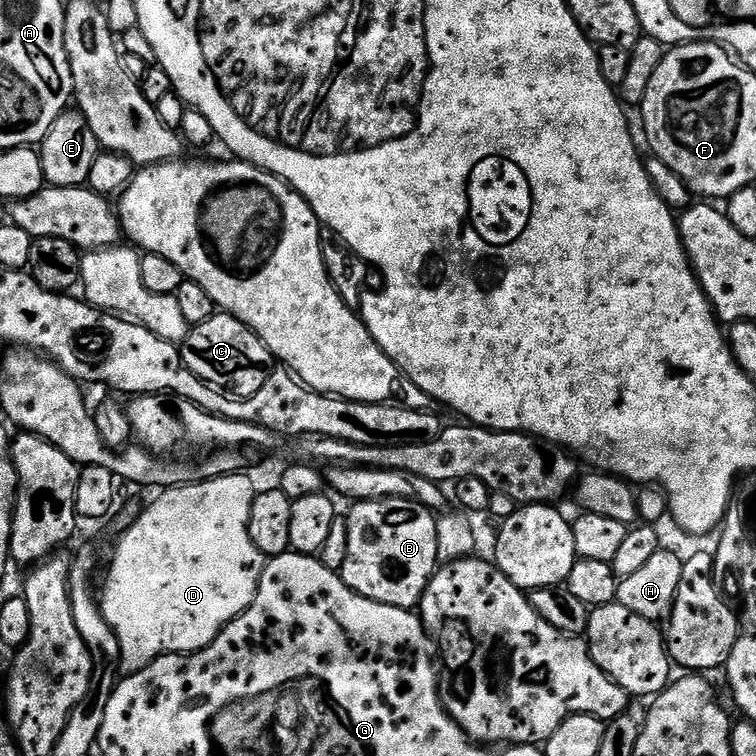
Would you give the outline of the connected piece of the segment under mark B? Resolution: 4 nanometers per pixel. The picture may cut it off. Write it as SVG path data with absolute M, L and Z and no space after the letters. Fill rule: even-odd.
M361 500L353 503L352 508L346 513L348 521L348 541L346 542L346 562L340 568L340 577L346 582L346 586L350 586L350 590L354 590L358 594L362 594L366 598L370 598L374 602L382 602L386 606L398 606L399 608L415 609L420 603L420 599L424 597L426 586L432 580L432 576L436 573L438 567L438 530L436 529L436 516L433 509L428 508L424 504L420 504L416 500Z

